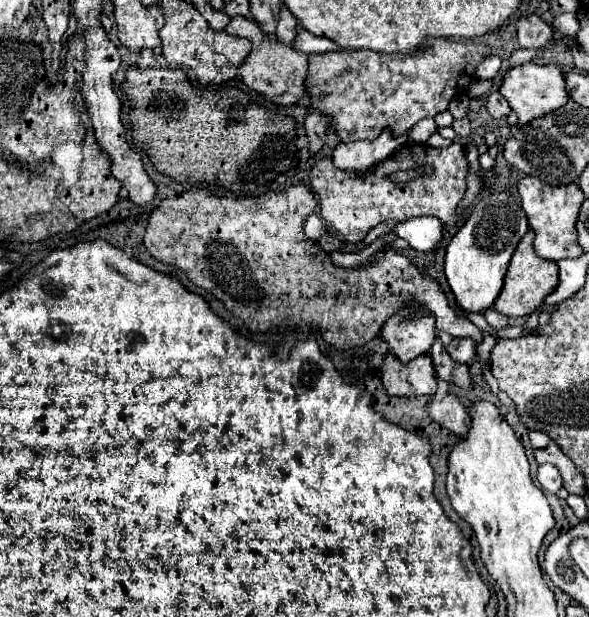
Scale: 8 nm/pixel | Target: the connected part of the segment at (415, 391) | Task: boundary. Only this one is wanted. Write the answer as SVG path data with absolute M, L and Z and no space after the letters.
M387 355L381 371L381 383L389 397L431 397L437 391L433 363L427 355L419 355L409 363L401 363L395 355Z

